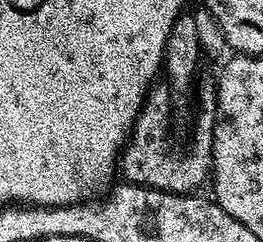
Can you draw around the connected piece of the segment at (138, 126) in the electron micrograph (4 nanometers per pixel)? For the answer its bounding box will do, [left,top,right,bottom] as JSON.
[120,85,216,195]

